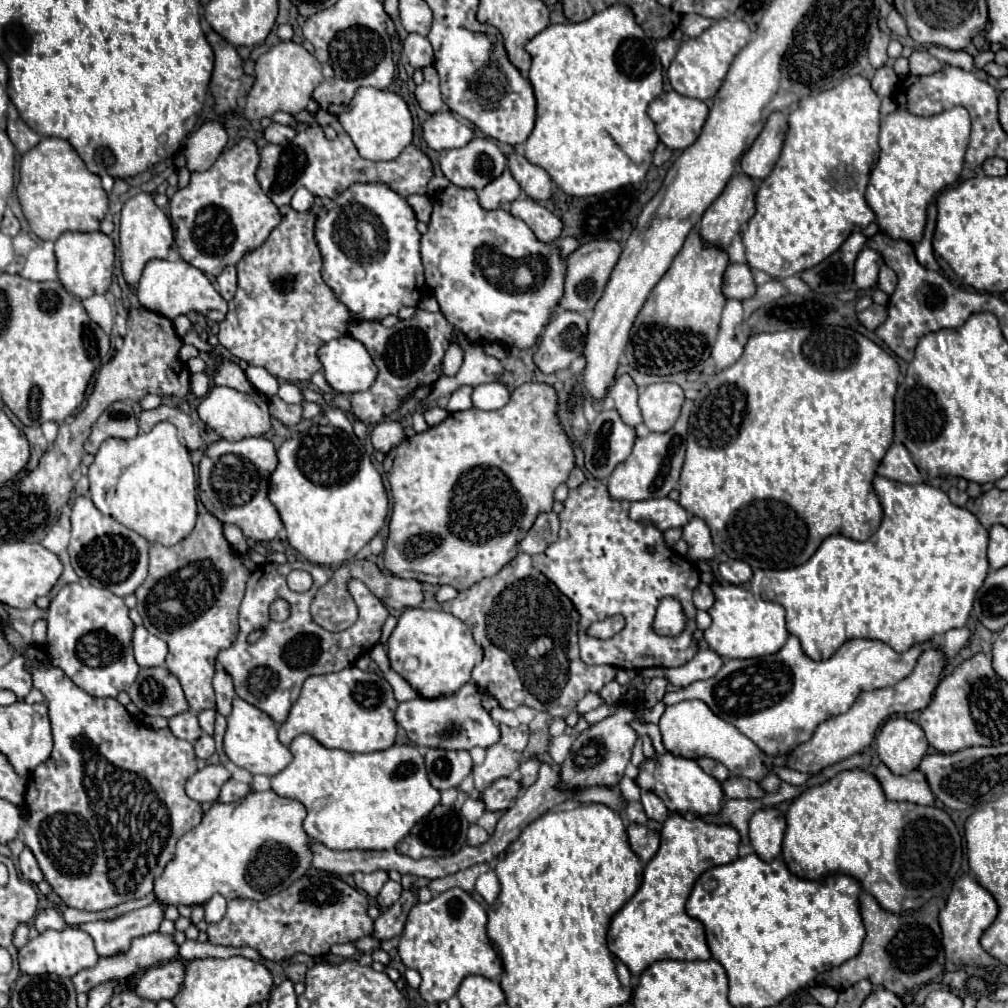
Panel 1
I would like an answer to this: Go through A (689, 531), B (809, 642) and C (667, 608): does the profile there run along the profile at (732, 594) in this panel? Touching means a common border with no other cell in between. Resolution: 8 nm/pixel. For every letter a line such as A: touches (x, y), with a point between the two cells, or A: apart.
A: apart
B: touches (772, 601)
C: apart

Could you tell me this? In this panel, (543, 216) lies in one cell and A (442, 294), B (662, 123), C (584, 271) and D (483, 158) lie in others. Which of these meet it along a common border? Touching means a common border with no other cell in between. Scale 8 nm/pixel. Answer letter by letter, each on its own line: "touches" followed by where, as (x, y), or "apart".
A: touches (529, 228)
B: apart
C: apart
D: apart

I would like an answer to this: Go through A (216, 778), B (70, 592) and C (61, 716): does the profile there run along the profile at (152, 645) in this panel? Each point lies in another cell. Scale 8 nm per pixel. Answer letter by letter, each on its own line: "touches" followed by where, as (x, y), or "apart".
A: apart
B: touches (132, 649)
C: apart

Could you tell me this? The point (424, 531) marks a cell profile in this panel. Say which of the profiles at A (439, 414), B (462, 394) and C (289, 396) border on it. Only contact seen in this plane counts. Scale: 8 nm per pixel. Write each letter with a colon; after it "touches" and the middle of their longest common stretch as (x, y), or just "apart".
A: touches (441, 421)
B: touches (461, 410)
C: apart

